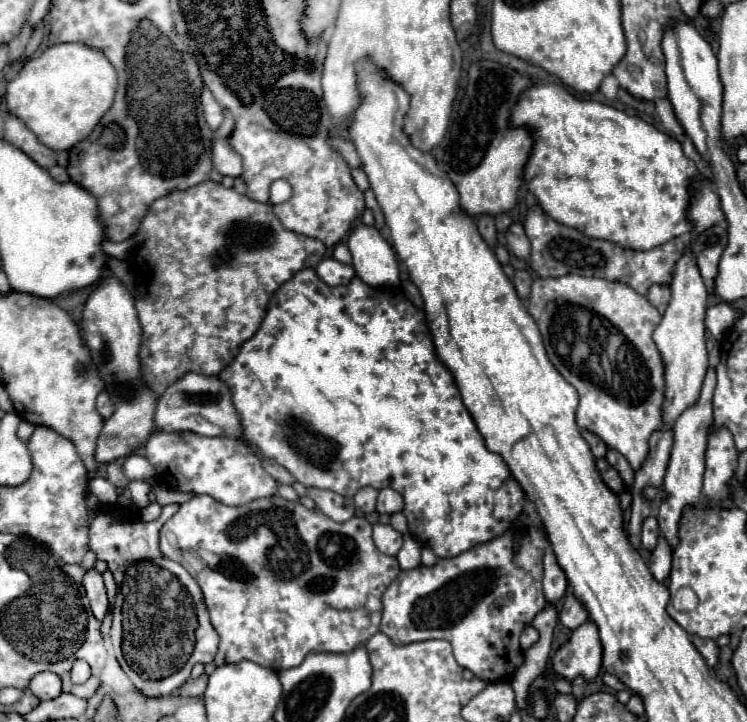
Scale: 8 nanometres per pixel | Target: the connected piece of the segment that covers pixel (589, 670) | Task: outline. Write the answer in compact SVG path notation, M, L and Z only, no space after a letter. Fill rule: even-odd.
M587 620L585 624L575 628L569 642L555 652L553 670L567 680L583 676L589 682L599 674L601 660L603 646L599 642L597 624Z

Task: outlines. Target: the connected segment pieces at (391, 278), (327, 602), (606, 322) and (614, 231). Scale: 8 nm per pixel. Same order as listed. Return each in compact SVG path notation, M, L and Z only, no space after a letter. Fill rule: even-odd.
M357 224L347 240L347 246L351 250L353 256L353 268L357 272L357 276L361 280L365 280L365 284L373 284L375 288L379 286L397 286L399 284L399 264L397 264L397 256L391 248L391 244L379 234L379 230L375 226L367 226L367 224Z
M207 494L193 496L189 502L183 502L181 508L163 524L163 528L161 528L161 552L167 558L179 562L197 580L199 588L203 590L205 604L207 604L209 614L211 614L211 624L217 630L217 634L221 636L219 652L215 656L215 666L237 664L241 660L253 660L253 662L257 662L265 668L271 668L271 670L285 670L285 668L299 666L305 660L305 656L311 652L349 652L349 650L365 644L379 630L381 612L383 612L383 592L397 578L397 574L401 570L397 564L397 558L377 552L373 538L371 538L371 524L365 518L355 516L355 518L339 524L339 522L333 522L329 516L325 516L317 508L309 510L303 504L289 502L281 496L253 500L253 502L243 504L243 506L227 506L219 500L215 500L213 496L207 496Z
M559 276L559 278L535 278L527 300L527 310L535 318L549 360L559 374L577 390L577 426L599 436L607 448L621 452L633 470L641 468L649 452L647 440L653 430L661 428L661 404L663 404L663 362L653 342L653 332L661 322L657 308L633 288L609 282L601 278L583 276Z
M535 84L521 94L511 124L525 124L533 132L535 146L525 166L523 180L541 208L559 224L633 250L649 250L693 230L693 222L687 214L693 200L693 182L703 180L701 172L697 164L685 156L675 138L659 132L639 116L627 116L601 102L579 100L561 84Z

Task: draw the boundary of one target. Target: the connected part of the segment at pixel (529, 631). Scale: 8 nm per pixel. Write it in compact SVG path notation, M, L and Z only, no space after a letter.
M525 626L523 634L521 634L521 648L527 650L527 648L533 646L537 640L539 640L539 632L537 632L537 628L533 628L533 626Z

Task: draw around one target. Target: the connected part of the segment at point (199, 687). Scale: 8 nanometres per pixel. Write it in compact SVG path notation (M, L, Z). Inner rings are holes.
M201 674L197 680L185 682L185 684L177 690L177 694L179 694L179 696L187 696L187 698L191 698L191 696L203 696L205 688L207 688L207 674Z

